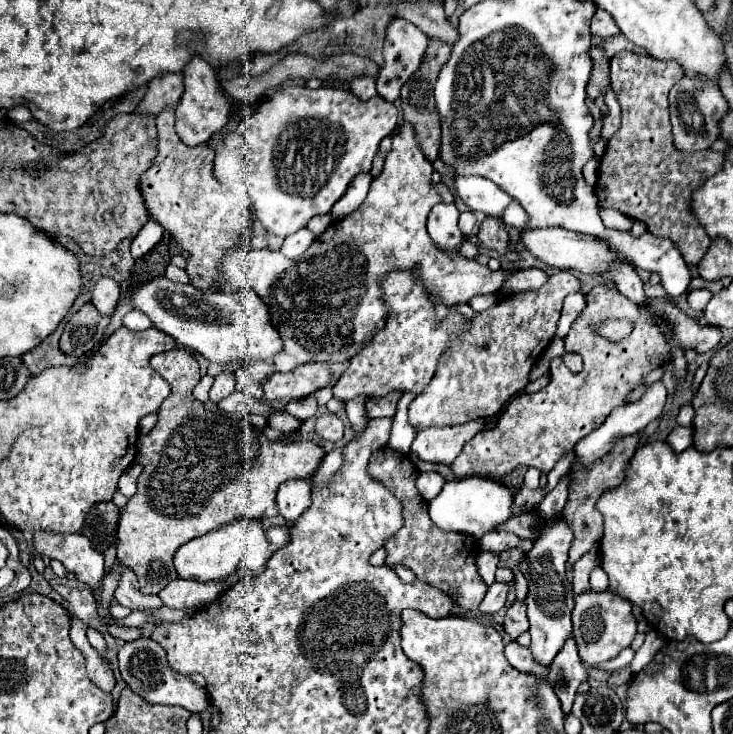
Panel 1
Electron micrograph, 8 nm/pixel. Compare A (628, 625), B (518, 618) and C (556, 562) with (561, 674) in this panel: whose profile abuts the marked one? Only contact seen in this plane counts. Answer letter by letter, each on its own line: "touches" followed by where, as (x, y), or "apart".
A: touches (578, 653)
B: apart
C: touches (561, 650)

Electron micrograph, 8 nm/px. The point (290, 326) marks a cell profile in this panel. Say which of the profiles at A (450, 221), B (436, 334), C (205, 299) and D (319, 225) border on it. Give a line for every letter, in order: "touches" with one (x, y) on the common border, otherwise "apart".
A: touches (428, 231)
B: touches (387, 304)
C: touches (270, 318)
D: touches (325, 230)

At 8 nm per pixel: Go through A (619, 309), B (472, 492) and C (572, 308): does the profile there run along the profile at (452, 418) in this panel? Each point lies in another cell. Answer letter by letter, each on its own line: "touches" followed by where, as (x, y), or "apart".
A: touches (506, 403)
B: apart
C: touches (560, 312)

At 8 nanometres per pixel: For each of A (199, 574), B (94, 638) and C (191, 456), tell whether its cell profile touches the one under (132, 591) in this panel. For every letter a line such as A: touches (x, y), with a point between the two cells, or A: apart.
A: apart
B: apart
C: touches (136, 578)

